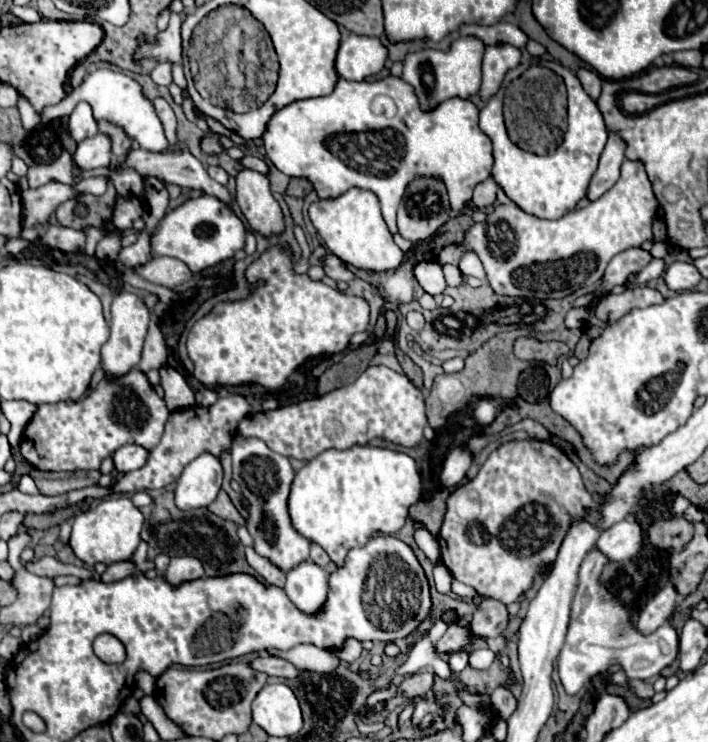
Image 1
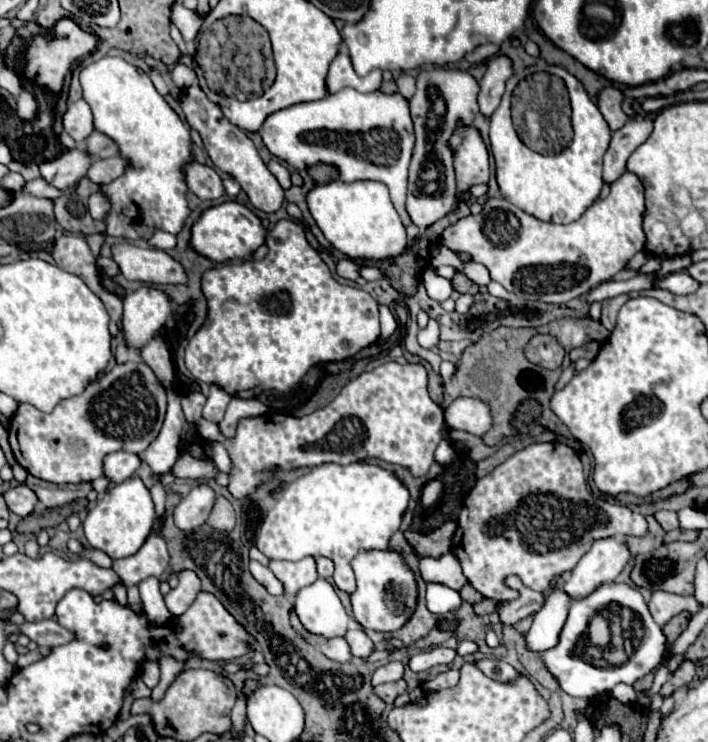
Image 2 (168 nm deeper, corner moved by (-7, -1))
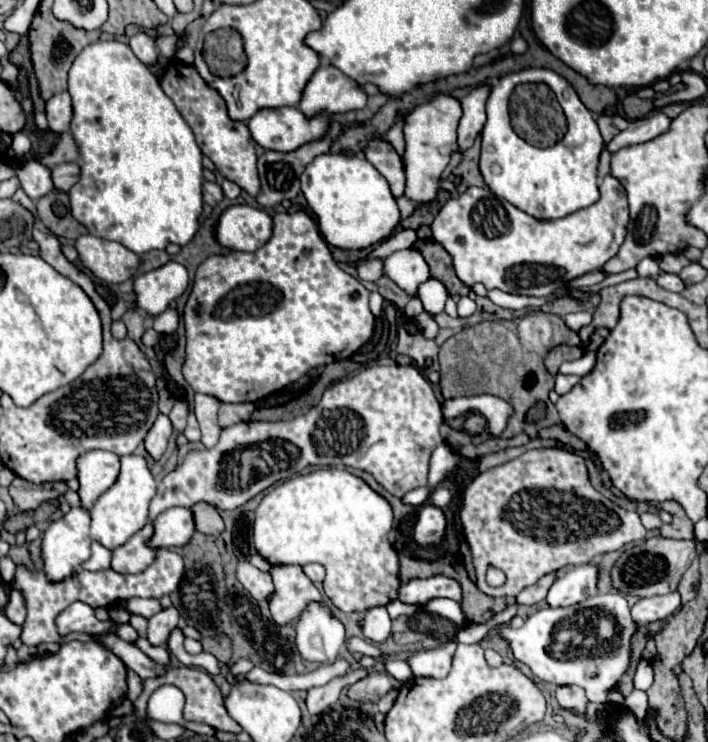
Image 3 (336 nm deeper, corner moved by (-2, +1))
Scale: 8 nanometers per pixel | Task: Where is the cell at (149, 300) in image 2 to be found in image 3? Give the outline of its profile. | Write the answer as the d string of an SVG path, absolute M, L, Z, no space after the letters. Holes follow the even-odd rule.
M168 261L158 269L142 273L134 281L138 309L160 315L188 287L188 269L176 261Z

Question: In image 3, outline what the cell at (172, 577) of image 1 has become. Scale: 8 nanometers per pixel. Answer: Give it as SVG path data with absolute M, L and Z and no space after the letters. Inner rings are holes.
M168 607L148 619L148 641L150 645L166 645L170 631L178 625L178 611Z

